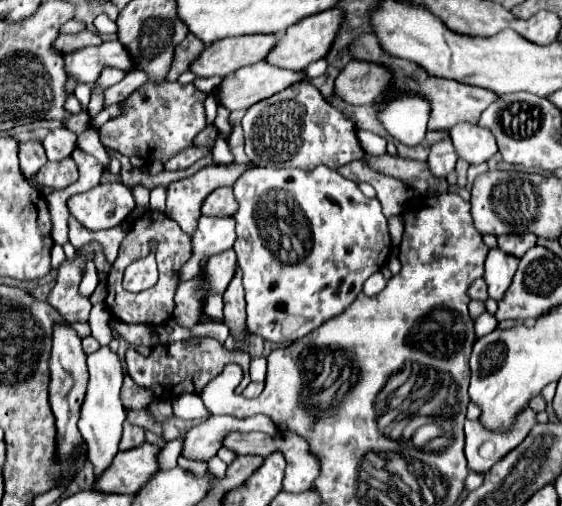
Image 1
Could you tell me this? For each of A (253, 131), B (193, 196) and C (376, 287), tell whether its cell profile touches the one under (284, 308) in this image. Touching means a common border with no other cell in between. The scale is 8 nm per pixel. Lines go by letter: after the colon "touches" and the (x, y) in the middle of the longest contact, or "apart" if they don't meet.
A: touches (296, 167)
B: touches (241, 175)
C: touches (367, 278)

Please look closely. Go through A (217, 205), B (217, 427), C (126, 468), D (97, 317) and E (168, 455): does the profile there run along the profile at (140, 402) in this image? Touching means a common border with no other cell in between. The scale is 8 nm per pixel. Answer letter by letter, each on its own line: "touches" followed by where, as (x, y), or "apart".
A: apart
B: apart
C: apart
D: apart
E: apart

